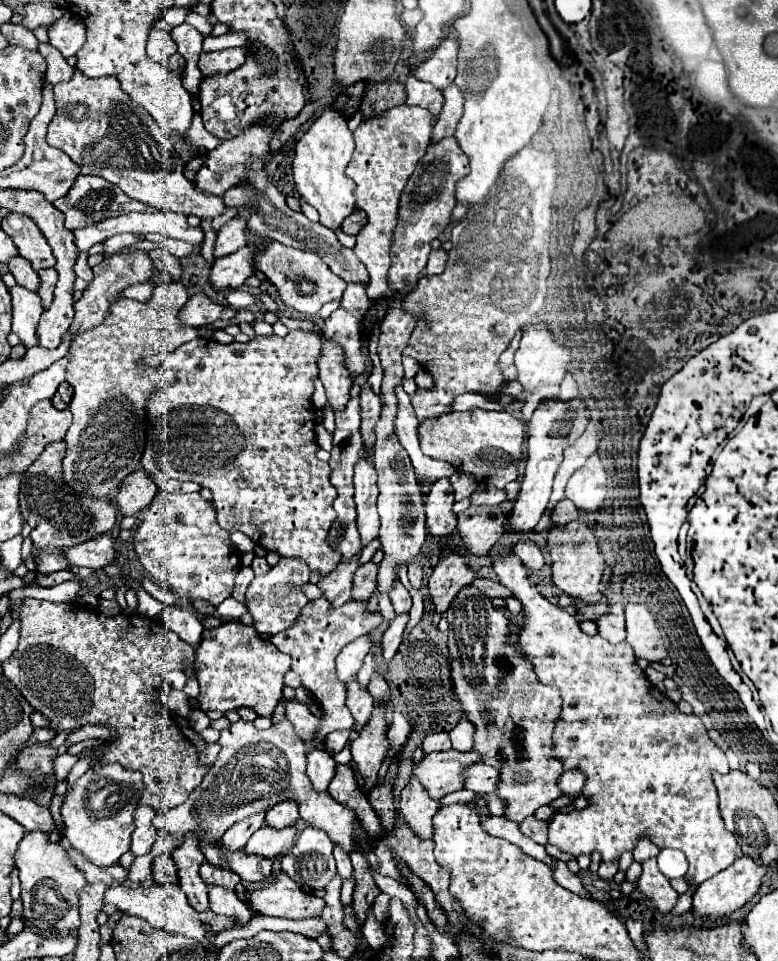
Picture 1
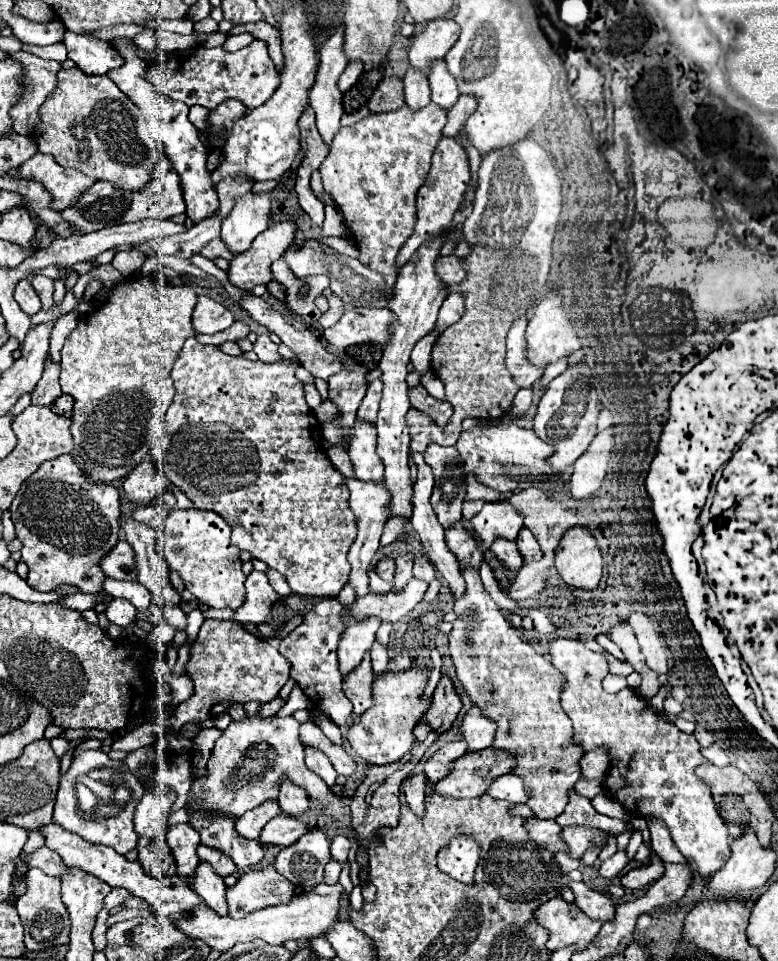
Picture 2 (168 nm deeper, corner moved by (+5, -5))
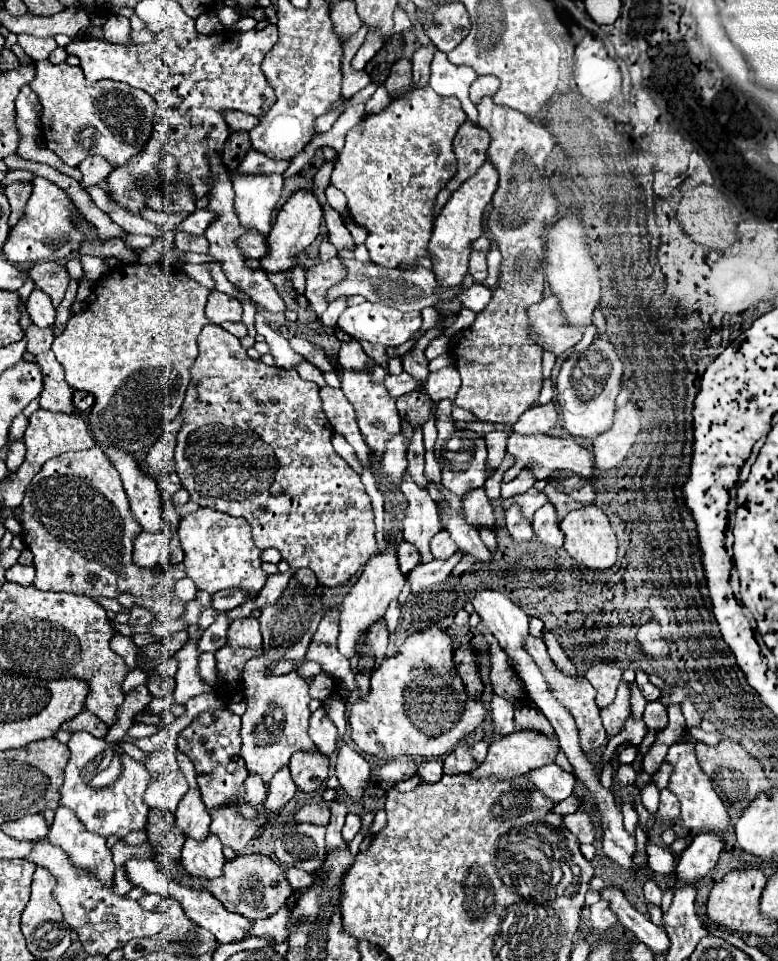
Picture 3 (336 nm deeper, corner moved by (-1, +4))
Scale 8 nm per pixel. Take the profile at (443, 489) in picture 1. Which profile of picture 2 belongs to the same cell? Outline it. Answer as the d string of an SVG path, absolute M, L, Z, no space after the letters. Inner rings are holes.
M429 444L423 456L435 472L431 504L439 524L447 530L461 520L461 504L465 498L465 474L459 468L461 458L455 448L443 448L437 444Z

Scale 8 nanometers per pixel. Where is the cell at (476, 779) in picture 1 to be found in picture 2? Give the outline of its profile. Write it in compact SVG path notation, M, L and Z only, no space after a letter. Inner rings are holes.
M505 774L505 776L499 776L497 780L491 780L485 794L507 802L517 802L517 804L525 804L527 800L527 790L523 788L521 778L513 774Z

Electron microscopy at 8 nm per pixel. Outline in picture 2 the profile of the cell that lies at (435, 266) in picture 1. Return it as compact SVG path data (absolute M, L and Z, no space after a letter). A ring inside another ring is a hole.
M439 256L435 262L435 270L445 284L455 284L465 280L465 270L457 256Z

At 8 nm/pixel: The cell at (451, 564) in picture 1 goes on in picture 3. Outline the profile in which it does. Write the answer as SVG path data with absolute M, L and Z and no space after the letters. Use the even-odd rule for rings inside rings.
M475 489L463 495L463 511L465 519L477 527L493 527L495 525L495 515L493 515L493 503L485 495L485 489Z

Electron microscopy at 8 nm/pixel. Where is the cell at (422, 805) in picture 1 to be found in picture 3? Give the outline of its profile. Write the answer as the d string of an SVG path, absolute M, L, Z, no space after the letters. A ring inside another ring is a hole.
M439 759L423 761L417 769L417 775L421 775L425 783L437 783L443 777L443 763Z

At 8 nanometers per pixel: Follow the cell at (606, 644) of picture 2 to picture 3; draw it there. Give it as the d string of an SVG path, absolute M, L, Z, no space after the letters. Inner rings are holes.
M640 668L636 671L636 683L647 702L655 701L661 696L661 691L648 679L646 673Z

